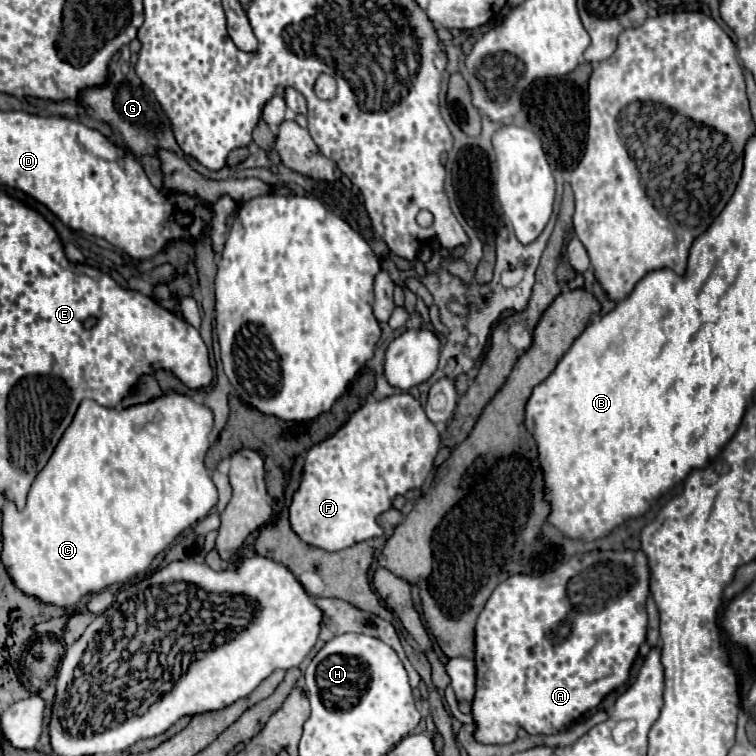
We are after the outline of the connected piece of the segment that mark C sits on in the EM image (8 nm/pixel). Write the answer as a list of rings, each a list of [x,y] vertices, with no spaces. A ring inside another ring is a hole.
[[[168,393],[168,395],[162,395],[160,399],[154,399],[146,405],[138,405],[138,407],[130,407],[130,409],[122,409],[122,411],[106,409],[106,407],[98,405],[96,401],[82,401],[82,405],[78,407],[78,411],[74,415],[72,425],[62,435],[62,441],[56,445],[46,467],[40,471],[42,477],[34,479],[24,511],[18,511],[14,501],[6,501],[6,505],[4,505],[2,563],[4,563],[12,583],[16,585],[16,589],[28,597],[38,599],[40,603],[50,603],[50,605],[56,605],[62,609],[70,609],[88,595],[100,593],[102,589],[106,589],[114,583],[126,583],[130,577],[144,573],[152,565],[152,561],[156,559],[158,553],[166,550],[182,531],[195,525],[196,521],[200,521],[202,517],[206,517],[218,501],[216,487],[214,487],[212,479],[208,477],[208,471],[204,465],[206,451],[210,445],[208,435],[212,431],[212,421],[214,421],[214,417],[212,417],[212,411],[208,407],[198,405],[190,397],[176,395],[176,393]]]

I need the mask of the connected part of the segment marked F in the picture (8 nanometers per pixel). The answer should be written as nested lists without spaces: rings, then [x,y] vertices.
[[[369,395],[365,402],[356,413],[352,413],[344,427],[340,427],[332,437],[314,445],[308,451],[304,477],[290,505],[292,529],[300,535],[302,541],[326,551],[342,551],[360,541],[380,537],[382,529],[378,527],[376,517],[392,509],[392,503],[398,495],[406,495],[414,487],[422,487],[422,483],[432,471],[434,457],[440,449],[436,425],[426,417],[422,403],[414,395],[390,395],[380,403]]]

